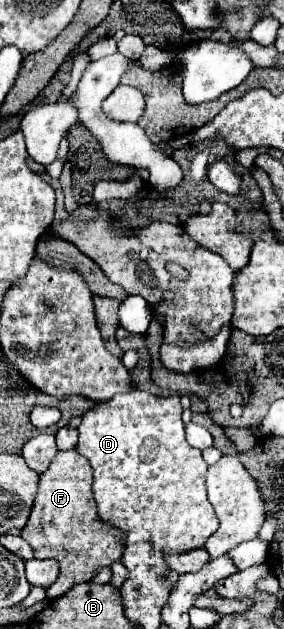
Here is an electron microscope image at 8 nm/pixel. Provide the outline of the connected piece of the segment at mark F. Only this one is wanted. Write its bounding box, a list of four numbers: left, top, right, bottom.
[21,449,125,599]

